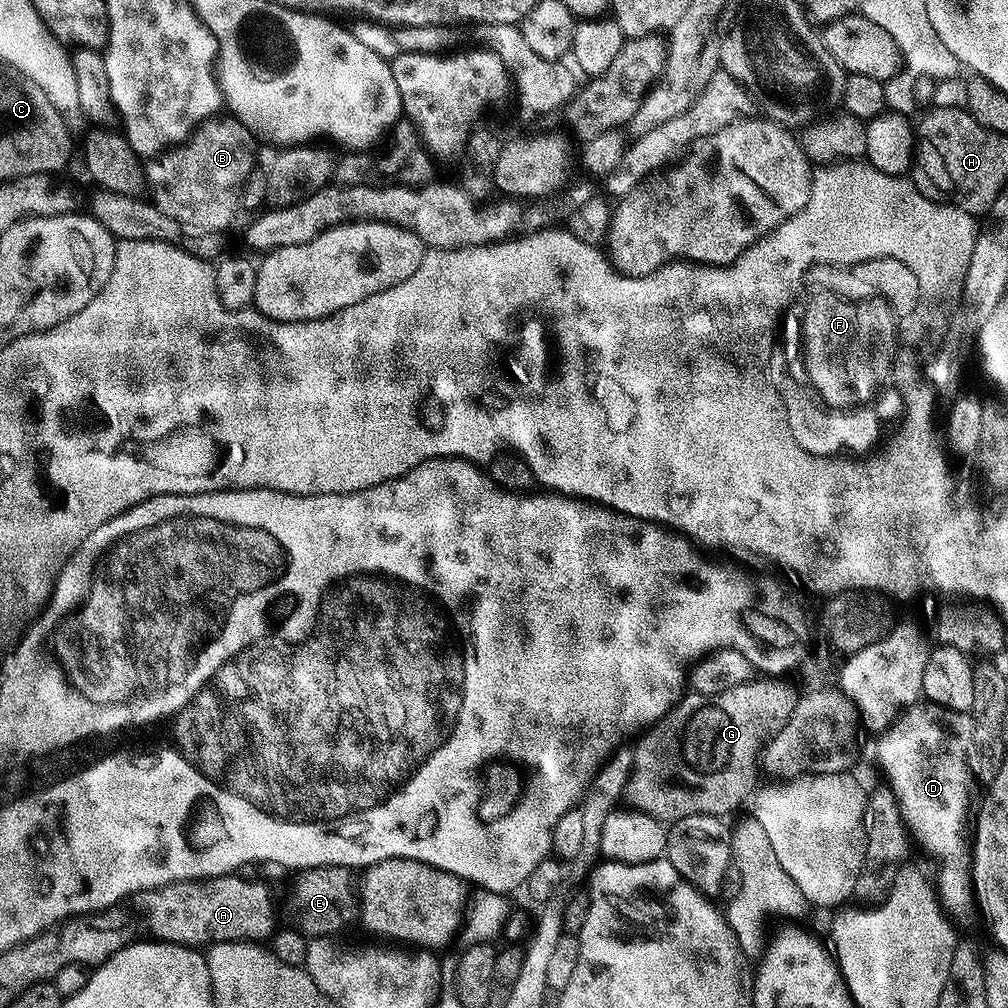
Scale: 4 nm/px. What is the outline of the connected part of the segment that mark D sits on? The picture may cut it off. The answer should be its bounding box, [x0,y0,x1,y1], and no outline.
[875,707,974,913]

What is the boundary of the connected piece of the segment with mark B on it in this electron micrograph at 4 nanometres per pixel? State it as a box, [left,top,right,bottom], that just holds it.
[146,118,257,233]

